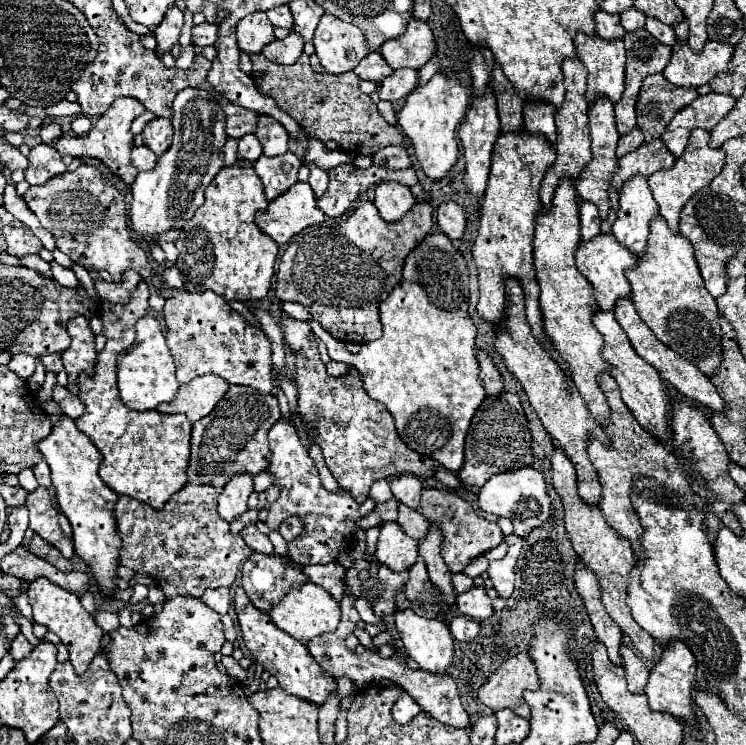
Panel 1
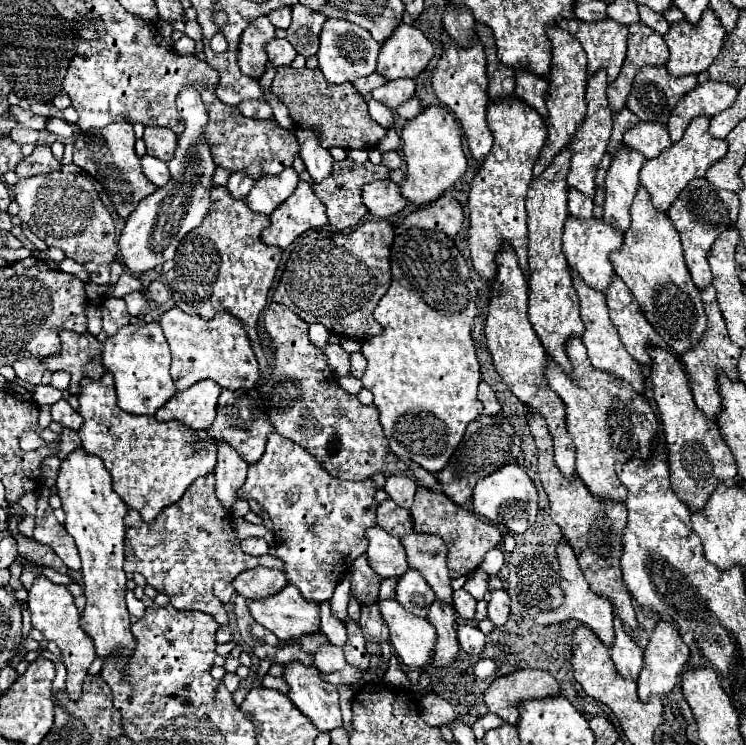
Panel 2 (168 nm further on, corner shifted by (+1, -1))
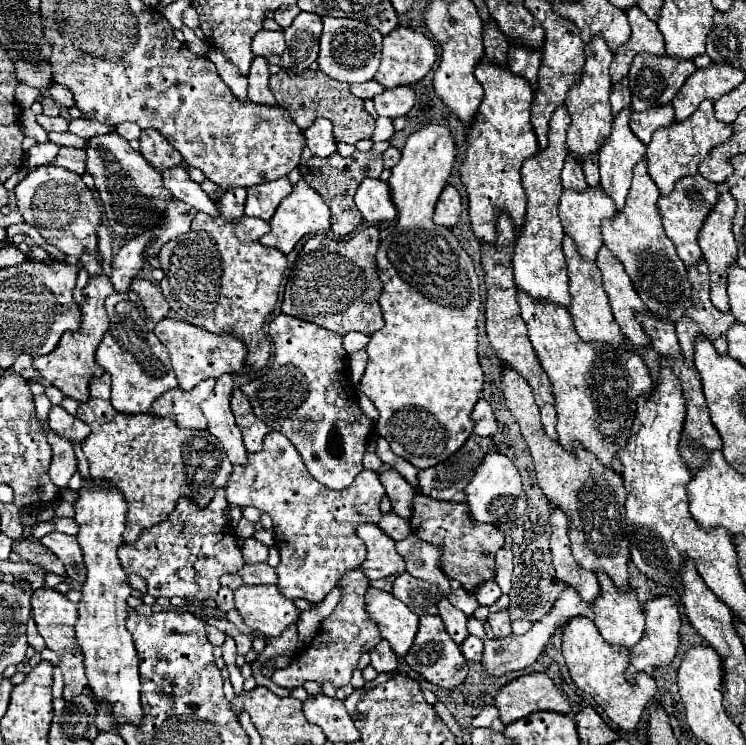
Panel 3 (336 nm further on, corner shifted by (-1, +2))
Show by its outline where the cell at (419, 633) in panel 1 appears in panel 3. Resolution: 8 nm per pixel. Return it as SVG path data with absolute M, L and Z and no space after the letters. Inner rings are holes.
M369 588L365 592L365 606L371 620L377 624L381 638L389 642L395 654L405 656L415 640L419 618L391 592Z

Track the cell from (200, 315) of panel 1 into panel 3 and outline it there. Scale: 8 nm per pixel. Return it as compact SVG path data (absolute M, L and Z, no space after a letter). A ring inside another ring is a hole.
M163 318L155 324L157 338L167 346L171 362L173 362L173 370L177 374L179 386L183 390L191 390L195 384L199 384L205 378L219 378L221 374L237 374L239 370L245 368L245 356L247 356L247 348L241 340L237 340L235 336L217 336L211 334L203 328L197 328L189 322L181 322L181 320L173 320L173 318Z

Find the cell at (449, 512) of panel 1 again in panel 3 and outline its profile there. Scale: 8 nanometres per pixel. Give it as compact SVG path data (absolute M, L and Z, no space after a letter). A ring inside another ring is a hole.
M415 494L411 530L427 544L441 548L439 564L451 580L461 582L467 592L475 592L481 584L495 580L495 554L505 544L503 532L493 524L481 524L469 514L467 502L439 502L429 496Z

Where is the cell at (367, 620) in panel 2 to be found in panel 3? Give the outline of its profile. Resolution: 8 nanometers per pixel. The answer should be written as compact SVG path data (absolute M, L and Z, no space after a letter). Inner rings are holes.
M381 640L381 644L377 644L377 648L371 652L371 666L379 674L397 670L397 654L391 650L391 646L385 640Z

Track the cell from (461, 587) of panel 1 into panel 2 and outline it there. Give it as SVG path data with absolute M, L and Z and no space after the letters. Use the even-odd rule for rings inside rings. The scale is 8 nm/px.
M479 567L479 569L475 569L471 575L469 575L469 579L467 579L467 583L465 583L465 589L479 601L479 599L483 599L483 595L485 595L485 591L487 591L487 573Z

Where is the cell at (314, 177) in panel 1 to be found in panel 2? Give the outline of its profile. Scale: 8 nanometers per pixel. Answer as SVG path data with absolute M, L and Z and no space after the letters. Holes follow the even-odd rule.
M297 129L297 139L299 139L299 155L305 161L305 167L311 175L313 183L319 183L321 179L327 179L331 175L333 167L333 157L329 155L327 149L323 149L317 141L315 131L303 131Z

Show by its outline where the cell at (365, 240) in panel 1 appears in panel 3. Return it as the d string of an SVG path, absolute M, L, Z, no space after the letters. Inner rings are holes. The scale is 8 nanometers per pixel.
M375 226L363 228L351 240L335 240L331 234L315 234L303 246L295 266L285 284L281 312L305 322L313 322L337 334L351 330L371 336L383 326L377 296L381 282L375 264L379 246L379 230Z

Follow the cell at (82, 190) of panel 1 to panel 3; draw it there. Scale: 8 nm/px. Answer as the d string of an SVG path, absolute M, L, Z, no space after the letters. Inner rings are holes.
M39 166L19 182L15 198L25 222L37 228L47 244L63 254L75 256L83 268L87 268L89 276L101 272L101 264L97 262L97 226L101 224L101 208L81 176L59 166Z

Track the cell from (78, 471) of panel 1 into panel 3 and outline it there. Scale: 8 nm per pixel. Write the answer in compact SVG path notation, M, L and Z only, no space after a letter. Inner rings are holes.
M91 480L91 486L85 486L79 490L79 500L75 502L75 522L79 524L79 546L83 550L85 566L87 566L87 580L81 588L83 596L79 600L79 618L75 624L75 646L81 648L83 654L83 664L85 664L85 676L89 680L89 688L93 692L93 698L97 702L107 702L111 706L111 716L115 718L117 724L133 724L139 726L143 718L141 702L139 702L139 690L141 690L141 680L139 680L139 660L135 652L133 638L129 630L125 628L127 620L127 598L131 596L131 586L127 582L127 574L117 558L117 548L121 546L123 530L125 530L125 514L127 514L127 504L125 498L117 488L109 486L97 486Z

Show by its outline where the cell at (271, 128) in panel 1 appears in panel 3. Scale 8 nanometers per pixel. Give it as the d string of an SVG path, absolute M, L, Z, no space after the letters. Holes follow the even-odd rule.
M209 48L207 52L207 60L211 60L221 76L221 80L233 90L233 94L241 100L241 102L247 102L247 78L239 72L238 68L235 68L217 48Z

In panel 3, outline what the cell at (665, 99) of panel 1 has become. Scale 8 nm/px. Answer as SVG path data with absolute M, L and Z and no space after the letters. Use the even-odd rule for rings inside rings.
M639 54L635 56L631 70L629 70L629 88L631 88L631 108L635 112L643 112L647 108L657 108L661 104L667 104L673 100L677 90L683 86L683 82L695 72L695 64L689 60L673 60L671 56L653 56L653 54Z

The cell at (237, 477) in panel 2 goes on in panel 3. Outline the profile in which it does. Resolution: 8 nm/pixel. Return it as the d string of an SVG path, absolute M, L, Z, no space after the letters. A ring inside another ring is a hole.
M229 374L219 376L215 390L211 392L211 398L207 398L201 404L201 410L209 422L209 432L221 440L221 444L227 450L227 456L231 464L245 464L247 450L241 440L241 432L235 424L233 412L231 412L231 394L233 394L233 380Z

